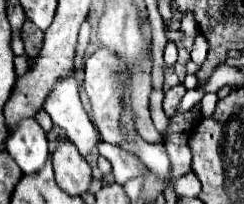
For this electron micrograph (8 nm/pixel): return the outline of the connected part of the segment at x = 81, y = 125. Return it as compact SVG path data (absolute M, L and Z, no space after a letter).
M74 75L54 85L54 93L50 93L50 97L46 99L44 109L52 117L54 125L66 131L66 135L70 137L70 141L78 147L82 155L96 149L98 133L80 103L78 85L76 85Z

